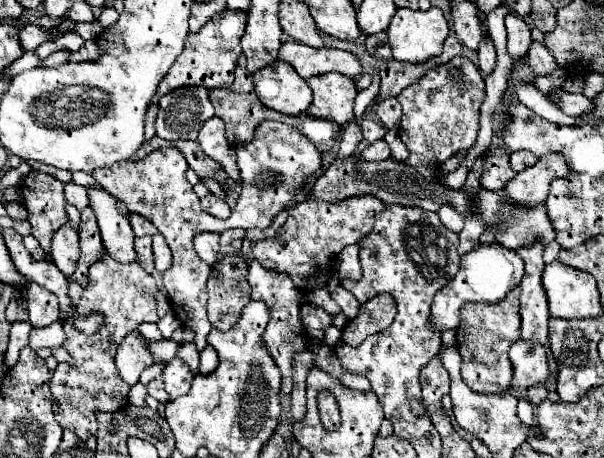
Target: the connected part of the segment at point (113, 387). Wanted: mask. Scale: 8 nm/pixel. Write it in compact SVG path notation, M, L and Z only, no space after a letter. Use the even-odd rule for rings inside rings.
M109 255L103 261L89 267L89 283L83 289L83 297L77 305L79 315L99 313L103 315L103 325L93 335L83 335L73 327L73 319L63 323L67 341L65 349L75 359L75 365L59 363L53 379L51 379L51 393L53 399L59 403L59 411L55 413L57 423L63 429L75 431L83 441L97 433L95 413L103 409L119 409L127 403L129 385L119 377L115 367L115 351L125 339L127 333L135 331L141 323L157 323L159 315L155 311L155 293L157 283L155 279L143 271L139 263L117 263Z

